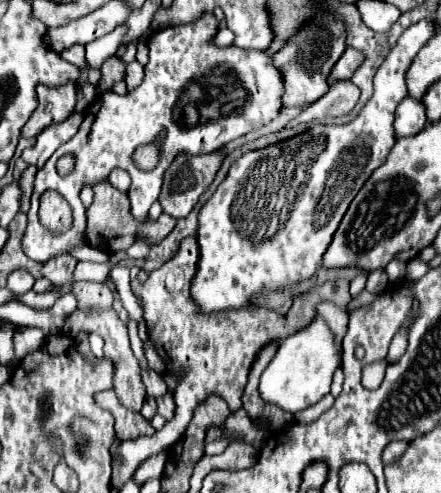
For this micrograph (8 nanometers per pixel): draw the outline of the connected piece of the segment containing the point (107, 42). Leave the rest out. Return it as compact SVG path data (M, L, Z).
M121 24L113 32L89 42L87 44L87 66L95 68L95 70L101 70L103 62L107 58L111 58L117 52L117 48L123 44L125 34L127 34L127 26Z

